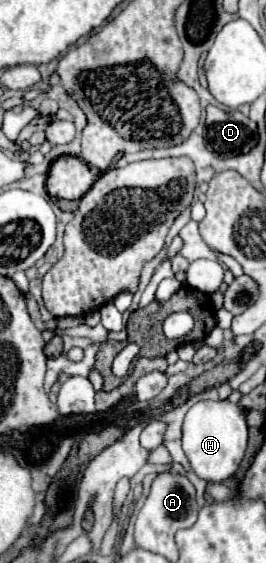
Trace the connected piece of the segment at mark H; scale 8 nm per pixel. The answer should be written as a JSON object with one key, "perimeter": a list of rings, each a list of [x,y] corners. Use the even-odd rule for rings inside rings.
{"perimeter":[[[202,400],[196,402],[182,424],[182,450],[190,462],[190,468],[196,472],[198,478],[208,482],[224,482],[228,480],[244,452],[248,442],[248,424],[246,424],[246,412],[228,400]]]}

